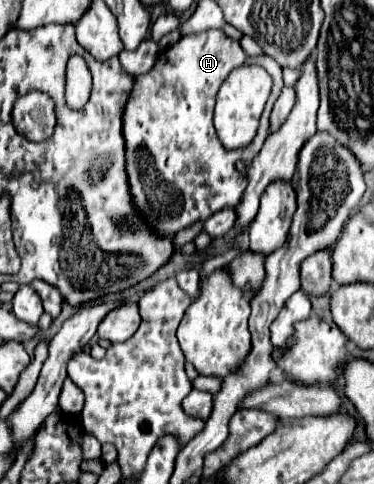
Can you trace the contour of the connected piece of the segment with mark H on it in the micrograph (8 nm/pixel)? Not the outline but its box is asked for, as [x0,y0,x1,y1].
[123,29,283,235]

